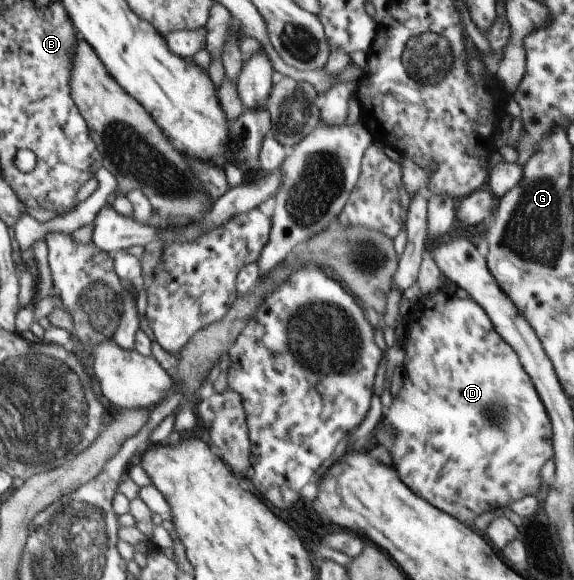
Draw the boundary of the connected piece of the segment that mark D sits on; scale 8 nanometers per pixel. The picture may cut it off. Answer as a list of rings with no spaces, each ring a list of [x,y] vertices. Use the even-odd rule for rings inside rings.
[[[461,287],[455,288],[455,294],[445,294],[443,290],[439,290],[437,294],[421,296],[417,306],[413,307],[411,312],[418,311],[420,305],[423,305],[423,310],[421,310],[421,316],[417,318],[417,328],[413,326],[415,322],[411,322],[411,327],[406,327],[405,337],[402,340],[404,358],[401,365],[403,378],[401,387],[393,397],[391,406],[387,408],[387,414],[381,416],[381,422],[375,426],[375,440],[389,452],[393,468],[397,470],[399,478],[407,484],[407,488],[410,488],[415,496],[423,496],[423,500],[427,500],[429,504],[435,504],[439,510],[447,512],[449,516],[463,520],[467,526],[473,526],[471,522],[483,512],[505,508],[519,498],[539,496],[537,492],[541,484],[539,468],[553,456],[553,432],[550,427],[549,414],[541,398],[537,398],[537,390],[518,360],[517,353],[502,339],[490,317],[486,315],[486,311]]]

